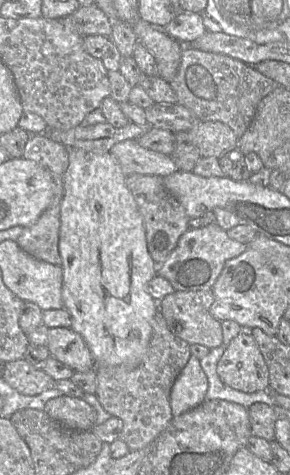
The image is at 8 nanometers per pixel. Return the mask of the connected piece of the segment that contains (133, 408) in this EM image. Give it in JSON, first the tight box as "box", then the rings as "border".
{"box":[95,309,192,451],"border":[[[158,309],[152,319],[152,336],[147,353],[139,365],[97,366],[95,368],[97,374],[96,397],[106,412],[123,422],[123,428],[118,439],[124,441],[130,451],[142,449],[152,443],[172,420],[170,393],[177,377],[192,356],[190,346],[189,343],[171,332]]]}

